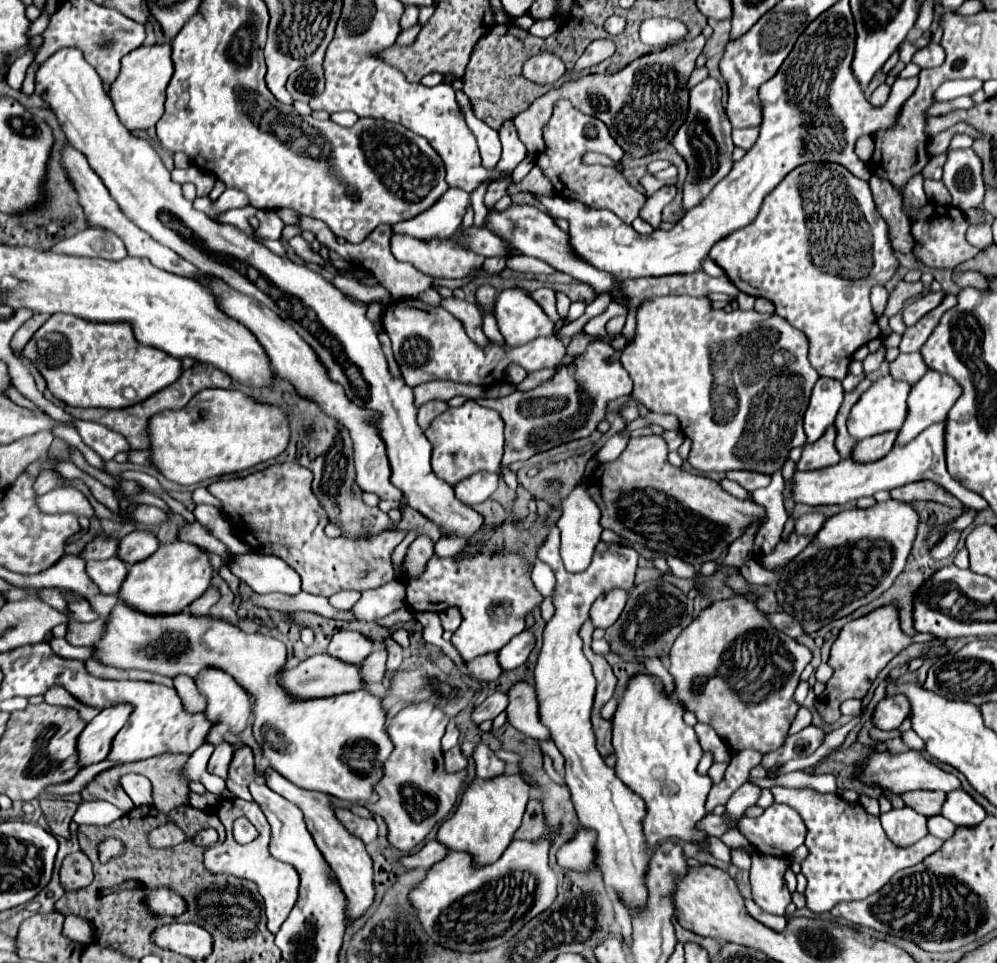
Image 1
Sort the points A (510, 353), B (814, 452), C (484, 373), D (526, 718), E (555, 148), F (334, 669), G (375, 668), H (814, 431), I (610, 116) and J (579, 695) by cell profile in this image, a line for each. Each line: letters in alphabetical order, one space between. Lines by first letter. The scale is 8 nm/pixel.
A C
B
D
E
F
G
H
I
J

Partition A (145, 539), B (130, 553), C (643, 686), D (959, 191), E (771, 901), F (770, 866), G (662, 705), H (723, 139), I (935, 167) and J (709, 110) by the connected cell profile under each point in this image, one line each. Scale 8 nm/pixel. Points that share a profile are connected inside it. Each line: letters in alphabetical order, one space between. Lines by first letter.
A B
C G
D
E F
H J
I

